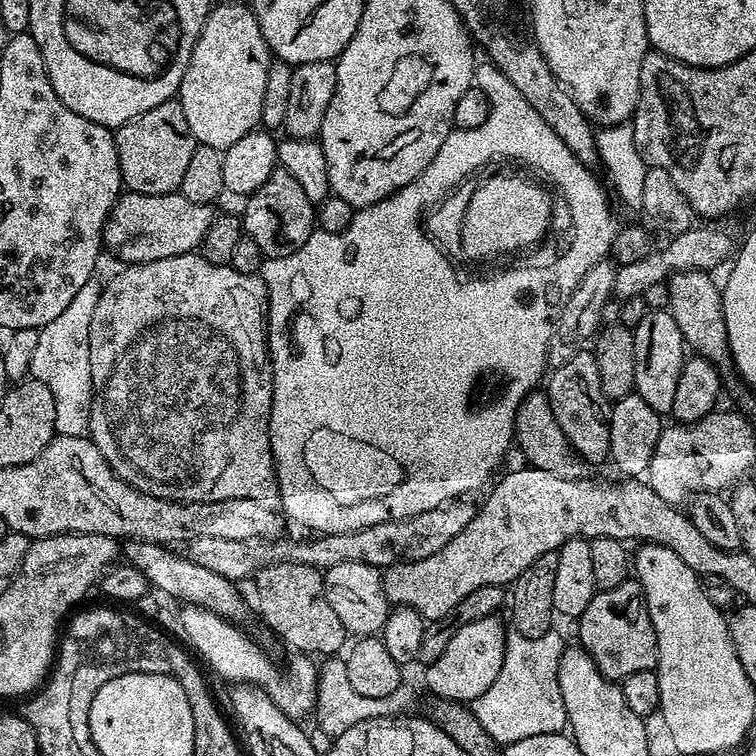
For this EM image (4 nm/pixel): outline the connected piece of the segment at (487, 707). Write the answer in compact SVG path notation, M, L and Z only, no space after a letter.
M515 630L507 633L504 642L502 668L498 670L498 678L494 678L494 686L486 690L478 699L471 701L470 707L474 718L478 720L482 730L494 738L498 745L513 744L518 738L534 738L534 734L550 734L564 732L568 723L566 706L562 702L562 690L558 690L558 666L566 647L566 641L553 630L542 634L542 638L526 638Z

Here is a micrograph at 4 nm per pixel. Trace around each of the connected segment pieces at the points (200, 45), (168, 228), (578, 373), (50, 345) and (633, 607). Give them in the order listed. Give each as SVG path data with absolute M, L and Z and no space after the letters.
M247 3L220 4L217 8L215 5L209 11L194 42L178 93L182 114L186 114L190 134L197 144L223 150L260 124L269 59L268 43Z
M121 191L116 205L110 210L104 224L103 247L124 260L125 265L145 264L158 258L174 258L199 249L206 238L206 230L215 222L218 212L213 205L190 202L180 191L151 196Z
M583 350L575 354L566 365L558 366L547 377L546 391L550 406L554 410L554 418L558 418L558 426L562 426L562 434L568 439L568 445L589 465L607 461L612 404L602 390L602 378L598 378L595 355L591 351Z
M93 278L82 286L74 299L57 318L38 330L37 348L29 375L35 383L45 385L54 397L55 430L57 435L80 437L87 435L93 386L90 378L89 332L94 309L101 297L102 284Z
M629 578L605 592L597 591L590 606L578 618L580 624L579 647L594 658L600 673L607 680L623 682L638 670L653 670L656 666L656 631L650 622L648 604L640 581Z

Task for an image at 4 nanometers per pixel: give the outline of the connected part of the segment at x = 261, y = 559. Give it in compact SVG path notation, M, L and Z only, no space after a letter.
M461 498L435 507L434 510L423 511L422 514L401 520L387 520L362 530L320 534L312 538L316 540L194 538L186 545L186 556L198 566L206 566L206 570L214 570L214 574L222 574L222 578L237 582L243 582L246 578L248 580L275 563L302 563L304 566L326 570L330 566L338 566L338 562L362 562L383 570L406 561L420 561L442 550L451 538L466 528L476 513L475 505L468 502Z

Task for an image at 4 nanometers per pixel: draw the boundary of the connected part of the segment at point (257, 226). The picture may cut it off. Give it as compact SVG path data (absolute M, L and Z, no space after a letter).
M279 166L243 204L243 235L256 243L257 250L264 258L282 258L286 254L294 254L306 242L306 238L310 238L316 224L316 208L310 198L306 198L306 190L302 190L297 180Z

